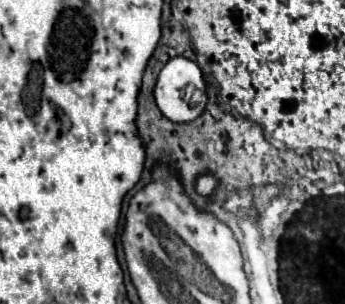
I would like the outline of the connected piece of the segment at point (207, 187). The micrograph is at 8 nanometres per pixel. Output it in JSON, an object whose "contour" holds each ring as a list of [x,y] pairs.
{"contour":[[[200,175],[198,179],[196,179],[196,187],[198,187],[198,191],[202,193],[202,195],[210,195],[212,191],[214,191],[214,187],[216,187],[216,179],[212,177],[212,175]]]}

